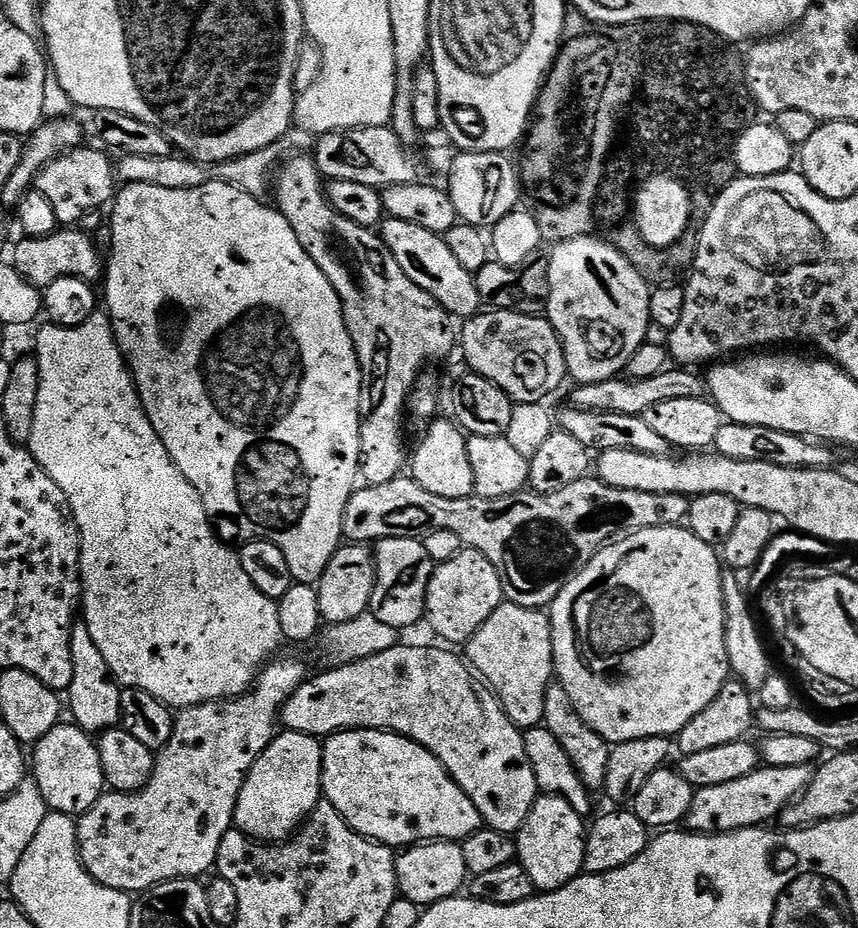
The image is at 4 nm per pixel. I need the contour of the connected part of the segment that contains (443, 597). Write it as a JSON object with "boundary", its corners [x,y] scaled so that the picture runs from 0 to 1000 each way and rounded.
{"boundary":[[[541,591],[529,601],[505,611],[497,649],[497,672],[519,690],[514,690],[519,695],[541,696],[587,645],[587,626],[577,610],[551,591]]]}

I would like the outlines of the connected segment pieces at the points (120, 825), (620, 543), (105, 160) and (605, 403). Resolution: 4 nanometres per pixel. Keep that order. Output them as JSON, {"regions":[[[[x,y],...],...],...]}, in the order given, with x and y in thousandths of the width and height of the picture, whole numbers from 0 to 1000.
{"regions":[[[[336,707],[332,711],[328,709],[318,710],[303,721],[303,726],[298,731],[298,736],[284,747],[283,750],[272,750],[268,754],[251,754],[244,759],[232,759],[225,763],[213,764],[204,773],[205,781],[203,782],[203,791],[198,795],[198,800],[192,806],[185,807],[182,815],[182,829],[175,838],[175,843],[164,853],[133,853],[122,852],[117,859],[117,863],[106,871],[104,875],[99,875],[97,879],[89,884],[89,902],[91,903],[91,912],[93,913],[93,927],[100,933],[100,938],[113,950],[122,953],[125,957],[132,957],[139,961],[148,961],[150,963],[171,963],[177,958],[192,953],[199,948],[223,948],[225,946],[237,945],[237,940],[247,940],[252,933],[254,925],[254,912],[259,912],[259,903],[268,895],[273,888],[273,873],[277,864],[277,858],[282,851],[282,847],[287,843],[287,838],[291,834],[294,827],[305,811],[310,808],[310,804],[315,804],[319,792],[317,779],[323,779],[326,770],[326,764],[343,748],[343,744],[347,744],[347,739],[352,739],[357,732],[354,725],[354,716],[343,708]]],[[[801,568],[749,569],[747,573],[737,573],[730,579],[713,583],[712,586],[705,586],[698,595],[692,597],[692,601],[688,601],[688,606],[682,608],[681,611],[667,622],[667,626],[659,631],[655,636],[655,640],[650,640],[650,644],[646,644],[646,649],[641,652],[641,667],[643,669],[643,719],[646,721],[647,732],[660,744],[660,748],[664,748],[664,756],[669,756],[674,769],[678,769],[678,774],[684,780],[688,781],[703,797],[707,797],[710,803],[734,800],[739,795],[758,795],[759,793],[787,794],[797,786],[800,778],[804,778],[804,774],[818,769],[818,765],[823,765],[823,761],[828,761],[828,756],[832,756],[832,752],[837,752],[837,744],[841,744],[841,739],[848,736],[851,732],[851,721],[848,719],[848,706],[846,705],[846,670],[844,669],[845,617],[843,615],[839,616],[839,612],[841,613],[841,603],[837,598],[836,592],[829,586],[818,584],[818,580],[814,580],[809,574],[803,573]]],[[[92,157],[76,164],[54,178],[43,189],[40,203],[54,211],[63,224],[70,244],[89,244],[97,233],[112,228],[117,223],[129,221],[138,206],[138,185],[133,172],[115,158]]],[[[783,394],[773,401],[762,403],[762,407],[748,407],[739,409],[735,407],[719,407],[707,409],[706,412],[697,412],[696,414],[677,414],[668,417],[666,434],[678,443],[702,443],[719,444],[720,446],[739,447],[749,449],[751,444],[758,438],[763,438],[766,433],[782,433],[784,429],[814,429],[822,430],[823,427],[823,409],[819,404],[815,405],[815,400],[803,399],[797,394]]]]}

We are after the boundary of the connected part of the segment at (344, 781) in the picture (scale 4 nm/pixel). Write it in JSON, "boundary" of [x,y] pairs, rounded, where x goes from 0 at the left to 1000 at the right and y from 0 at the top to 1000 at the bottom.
{"boundary":[[[409,784],[406,789],[390,789],[388,793],[381,794],[376,798],[378,807],[378,848],[376,857],[389,867],[390,871],[399,877],[401,885],[407,888],[414,897],[422,898],[429,904],[438,906],[439,909],[451,909],[458,916],[470,915],[472,912],[498,907],[500,905],[530,905],[540,907],[540,905],[559,895],[562,885],[559,875],[552,869],[552,864],[548,864],[548,860],[538,852],[530,843],[527,842],[527,836],[517,828],[517,823],[506,813],[501,813],[501,808],[497,808],[487,800],[483,800],[472,793],[465,793],[462,789],[443,789],[439,784]]]}

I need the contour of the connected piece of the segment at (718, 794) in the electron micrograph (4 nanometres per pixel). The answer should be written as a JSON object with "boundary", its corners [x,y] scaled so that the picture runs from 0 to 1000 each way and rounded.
{"boundary":[[[887,825],[881,831],[869,834],[869,838],[860,838],[860,843],[810,850],[800,880],[801,891],[809,897],[819,897],[823,901],[833,901],[837,897],[859,897],[866,892],[894,889],[894,884],[903,885],[914,870],[942,850],[948,833],[943,825]]]}

